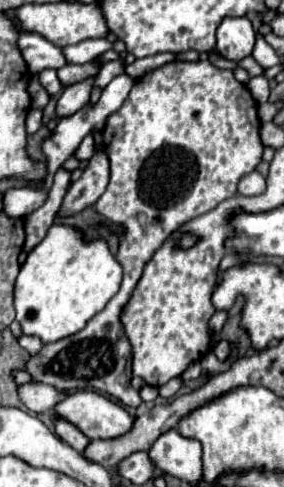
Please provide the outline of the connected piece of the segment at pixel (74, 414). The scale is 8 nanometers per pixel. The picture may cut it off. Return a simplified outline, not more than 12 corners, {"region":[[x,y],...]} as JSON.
{"region":[[96,391],[66,395],[54,419],[92,441],[132,427],[128,411]]}

